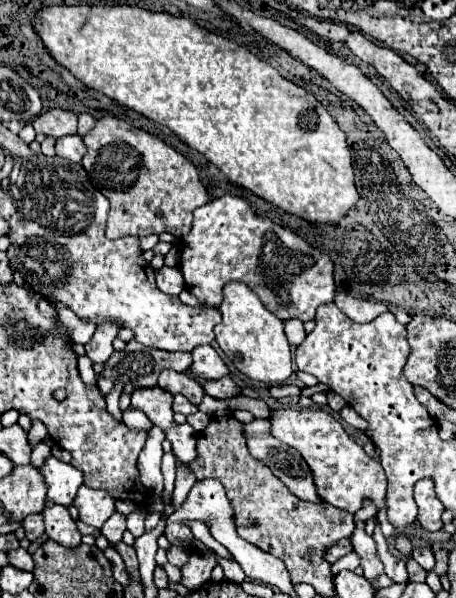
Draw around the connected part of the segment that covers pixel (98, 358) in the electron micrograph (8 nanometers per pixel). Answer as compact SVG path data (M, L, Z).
M105 322L105 324L97 326L97 332L85 344L85 352L95 364L103 364L103 362L107 362L107 358L111 358L111 354L113 354L111 342L119 334L119 330L121 330L121 326L115 322Z

